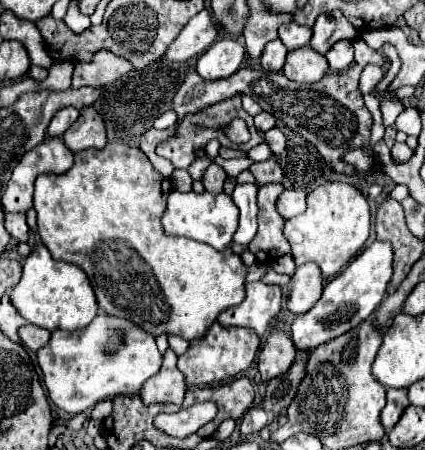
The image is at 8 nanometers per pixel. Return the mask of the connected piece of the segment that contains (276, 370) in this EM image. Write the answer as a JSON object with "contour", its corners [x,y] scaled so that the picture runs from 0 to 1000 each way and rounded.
{"contour":[[[640,731],[616,780],[607,820],[616,829],[616,842],[631,847],[649,833],[664,833],[678,824],[678,816],[692,807],[696,771],[687,767],[687,753],[664,731]]]}

